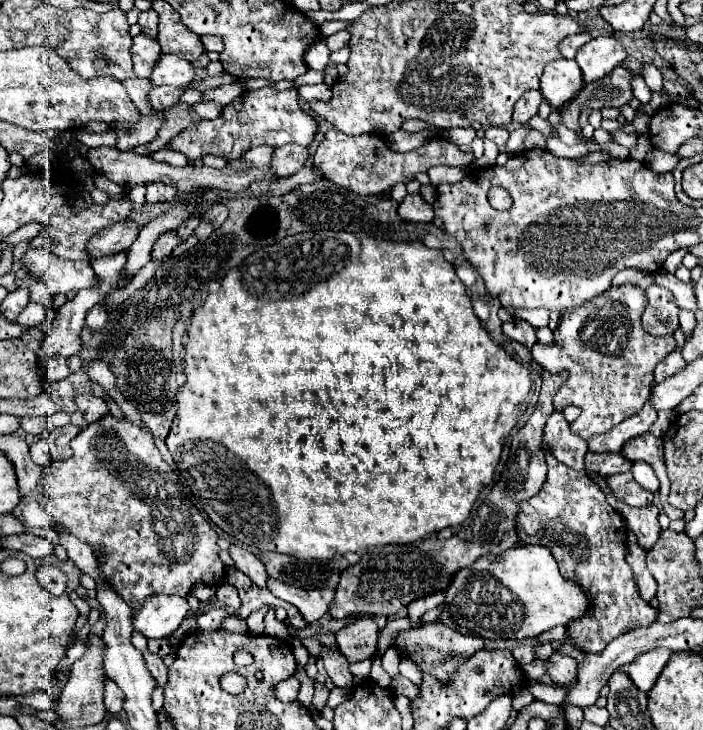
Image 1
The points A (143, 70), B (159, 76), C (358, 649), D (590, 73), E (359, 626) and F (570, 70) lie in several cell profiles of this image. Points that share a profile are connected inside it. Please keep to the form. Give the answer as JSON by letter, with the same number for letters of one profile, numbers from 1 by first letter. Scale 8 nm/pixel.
{"A":1,"B":2,"C":3,"D":4,"E":3,"F":5}

